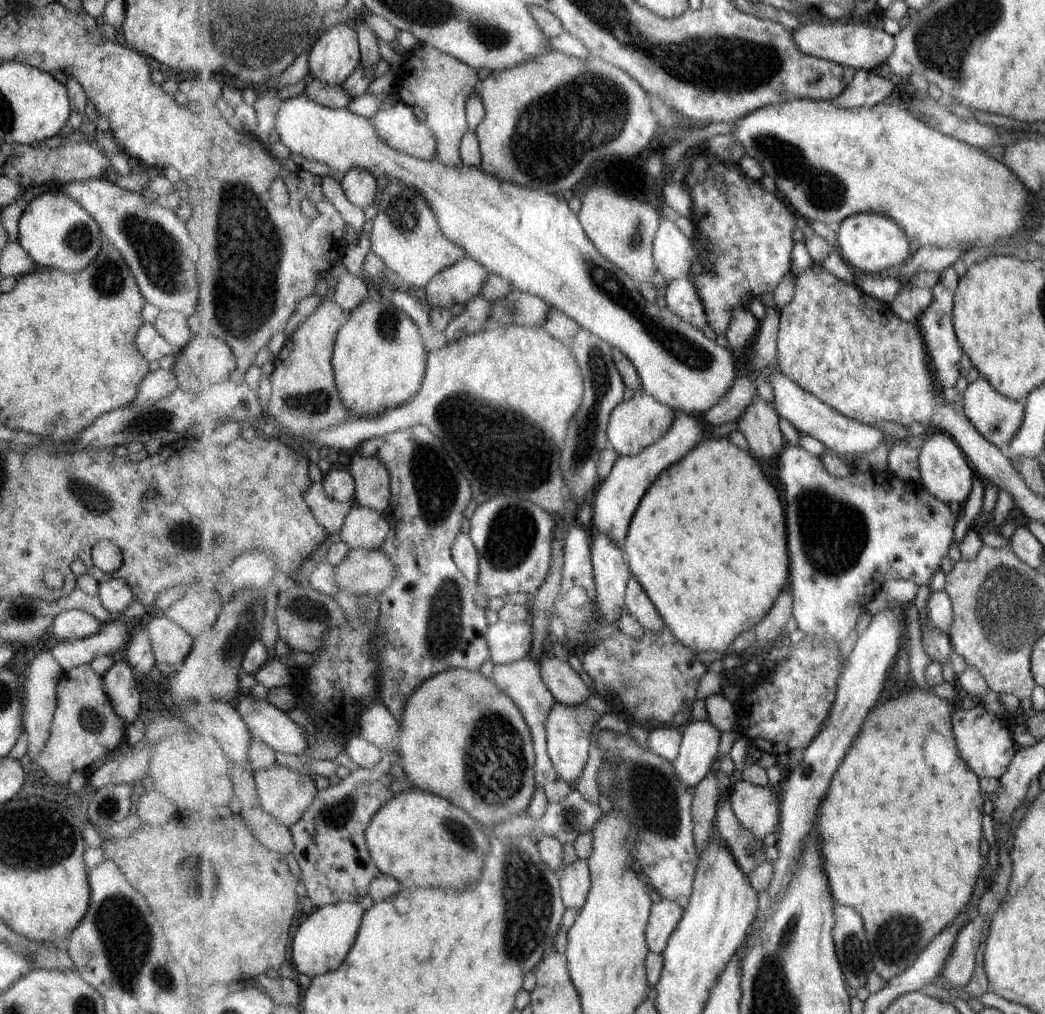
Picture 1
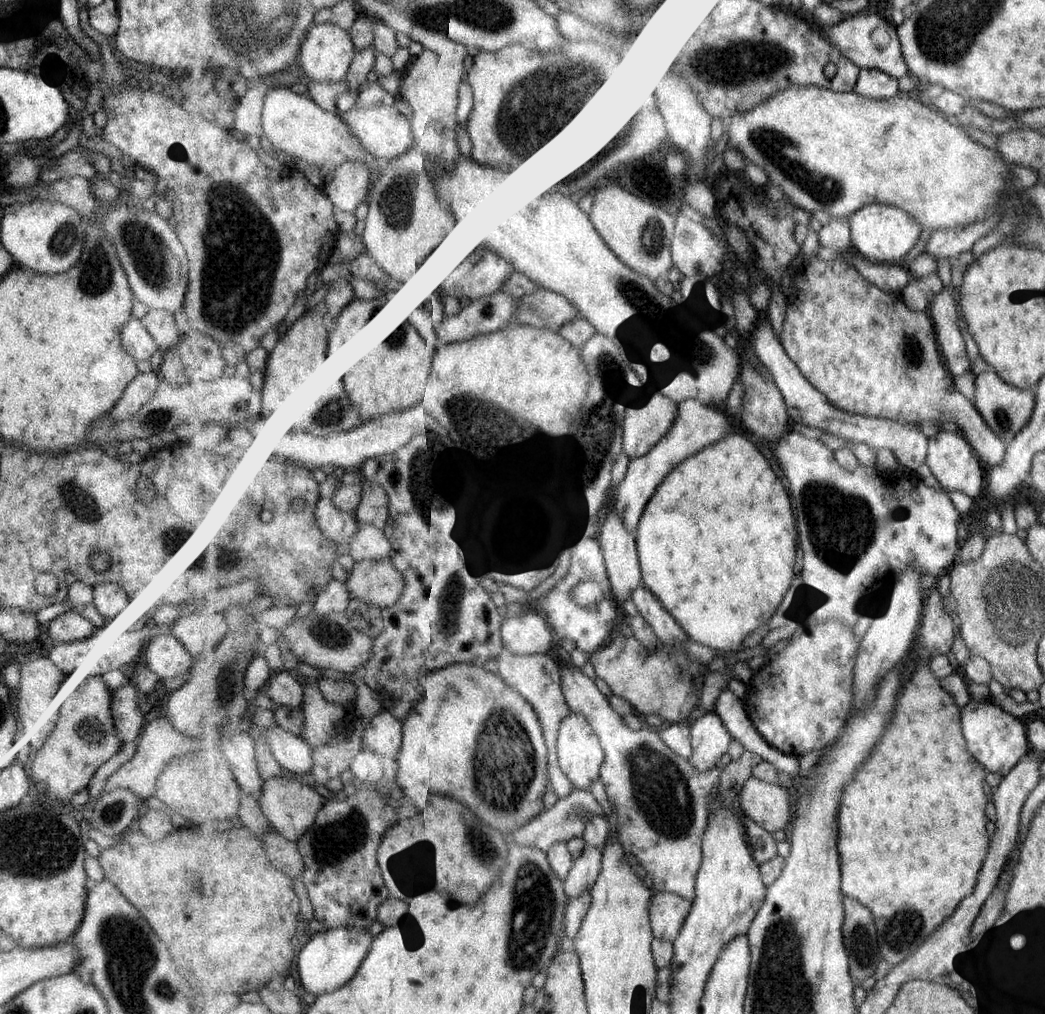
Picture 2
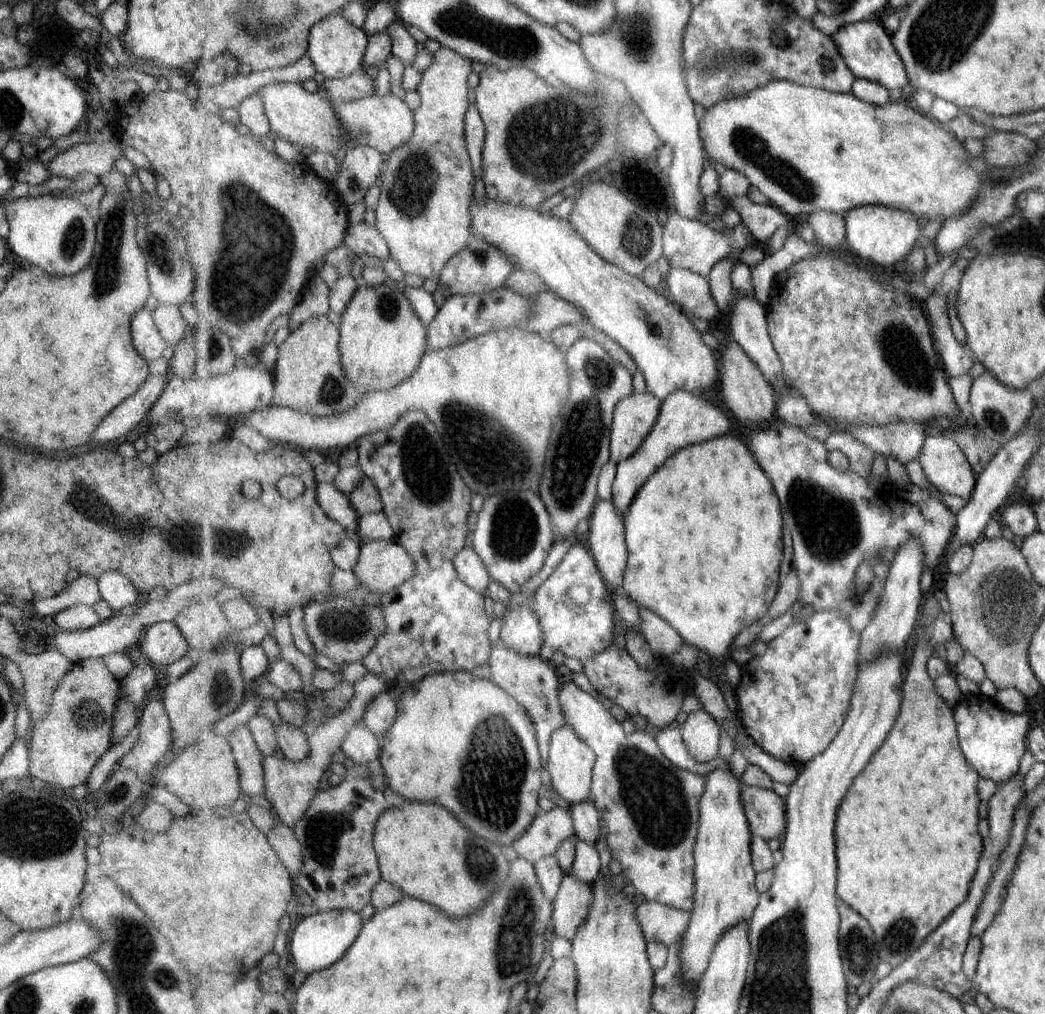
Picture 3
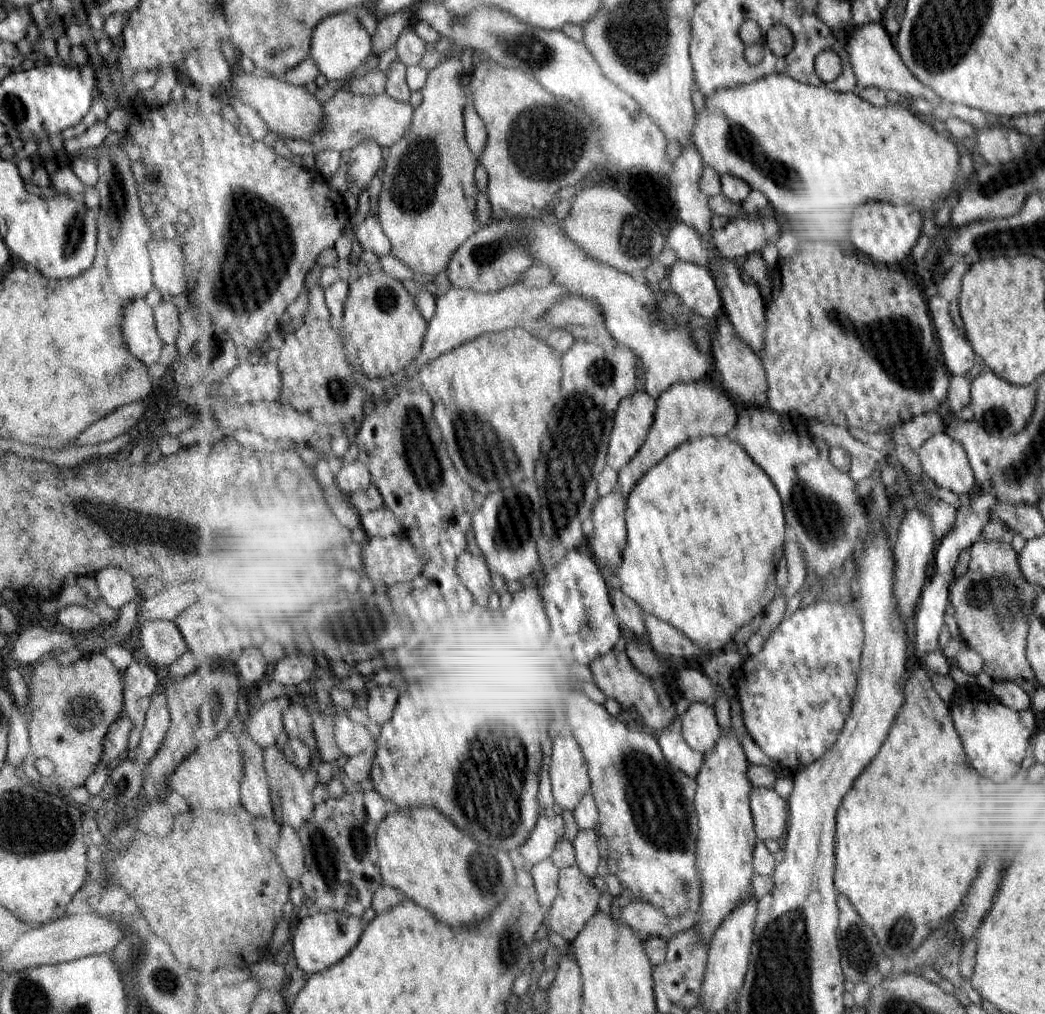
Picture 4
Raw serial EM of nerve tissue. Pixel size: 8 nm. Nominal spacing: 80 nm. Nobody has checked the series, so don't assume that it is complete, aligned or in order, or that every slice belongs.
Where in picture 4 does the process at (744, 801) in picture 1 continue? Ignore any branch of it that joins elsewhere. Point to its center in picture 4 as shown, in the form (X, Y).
(771, 811)

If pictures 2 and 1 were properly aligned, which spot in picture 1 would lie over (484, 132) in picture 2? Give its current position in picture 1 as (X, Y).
(494, 153)

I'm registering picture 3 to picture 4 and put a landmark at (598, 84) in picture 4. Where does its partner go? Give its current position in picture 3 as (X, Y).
(598, 84)

